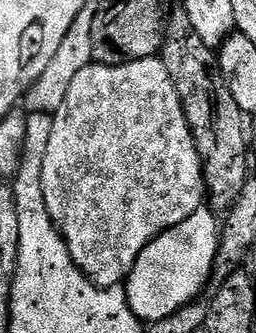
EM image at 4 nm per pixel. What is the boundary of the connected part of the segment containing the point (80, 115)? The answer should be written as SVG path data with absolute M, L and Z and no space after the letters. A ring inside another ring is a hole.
M134 58L131 62L122 62L119 66L102 66L91 64L82 68L70 84L66 100L62 108L57 110L52 119L50 144L46 144L46 160L42 160L42 194L46 200L46 208L52 217L52 223L60 229L66 248L78 264L80 271L101 290L119 287L127 279L134 268L138 256L162 232L182 224L190 216L202 209L206 202L204 185L204 165L200 162L200 153L192 135L192 129L184 115L184 105L180 103L178 92L170 80L170 72L166 72L163 61L155 58Z

